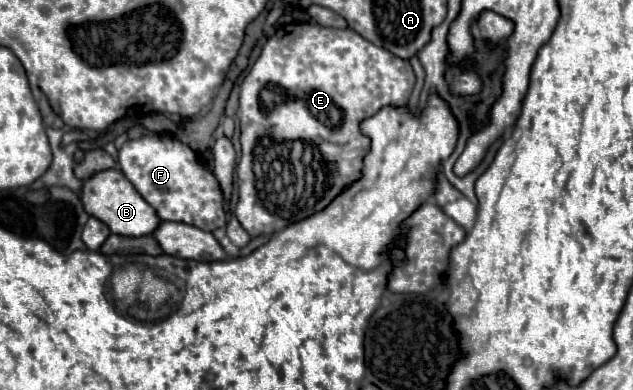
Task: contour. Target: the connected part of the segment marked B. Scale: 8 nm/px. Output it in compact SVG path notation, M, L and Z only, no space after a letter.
M104 170L88 178L84 182L82 202L90 216L102 220L104 224L108 224L108 228L114 234L120 234L120 236L132 236L132 238L148 236L148 234L154 234L154 230L162 222L156 210L136 192L136 188L130 184L130 180L126 180L126 176L120 170Z

